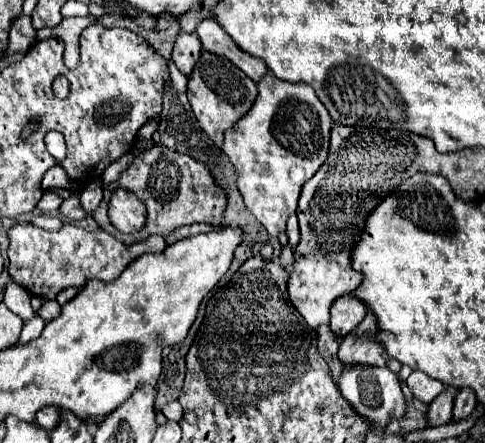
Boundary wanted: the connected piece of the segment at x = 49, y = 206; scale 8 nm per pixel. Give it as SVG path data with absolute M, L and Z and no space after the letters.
M45 193L43 197L41 197L41 201L37 203L37 209L41 209L41 211L45 211L45 213L53 213L53 211L57 211L59 207L61 207L61 203L63 203L63 199L57 195L57 193Z

